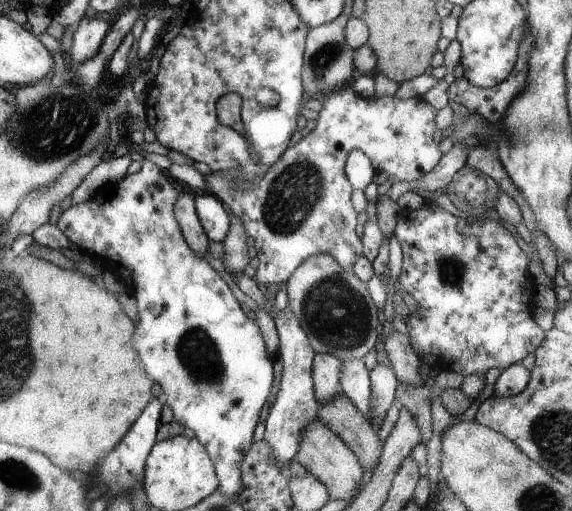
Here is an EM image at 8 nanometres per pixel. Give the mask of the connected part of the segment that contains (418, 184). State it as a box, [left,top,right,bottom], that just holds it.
[388,145,468,201]

